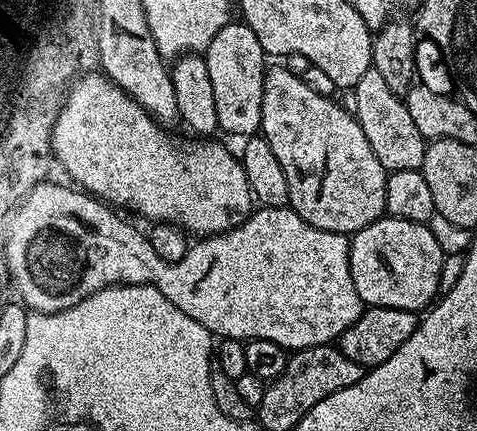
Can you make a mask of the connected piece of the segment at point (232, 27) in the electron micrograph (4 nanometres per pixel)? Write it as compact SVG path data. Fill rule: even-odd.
M231 21L216 33L215 39L206 47L204 58L208 77L212 77L219 128L230 135L253 136L262 126L264 77L268 70L268 56L256 33L252 33L245 21Z

